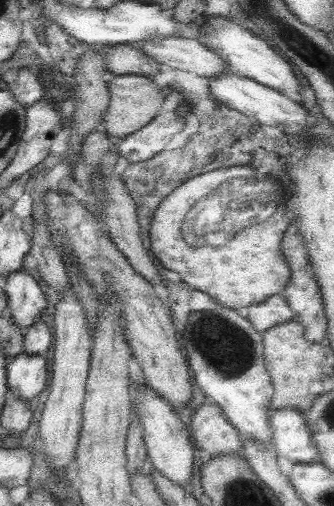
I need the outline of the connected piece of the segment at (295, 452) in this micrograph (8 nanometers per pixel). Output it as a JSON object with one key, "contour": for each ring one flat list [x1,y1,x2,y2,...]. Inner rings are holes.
{"contour":[[292,408,271,410,269,430,269,442,276,458,288,459,293,464,317,461,316,446,300,411]]}

